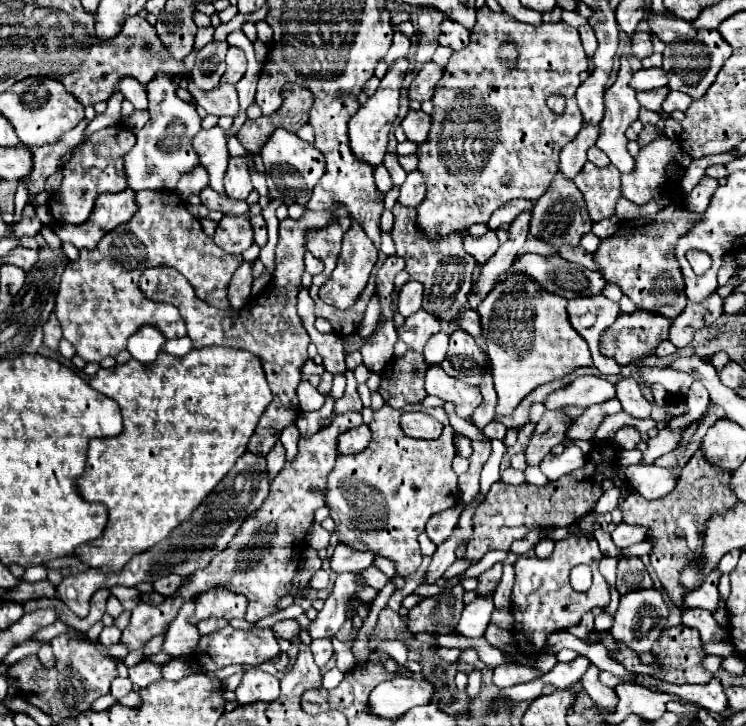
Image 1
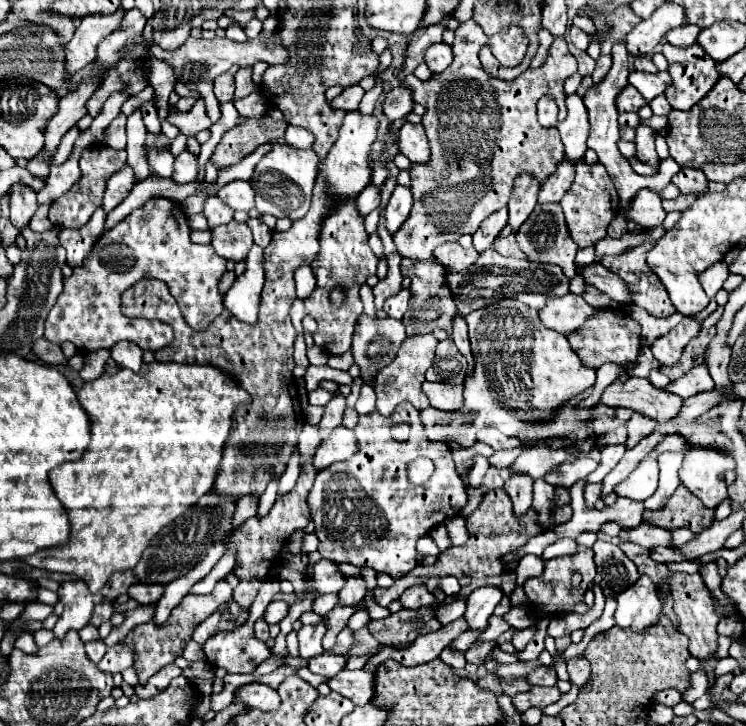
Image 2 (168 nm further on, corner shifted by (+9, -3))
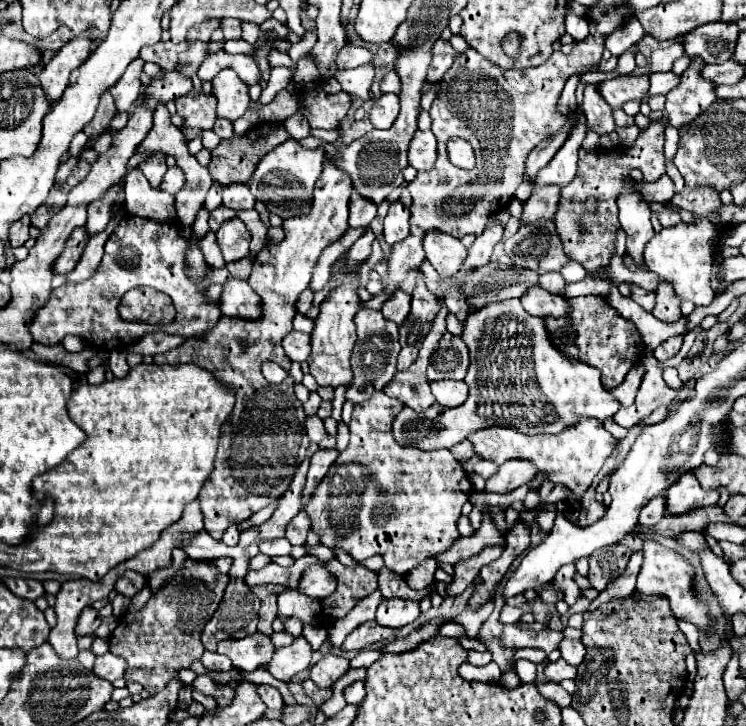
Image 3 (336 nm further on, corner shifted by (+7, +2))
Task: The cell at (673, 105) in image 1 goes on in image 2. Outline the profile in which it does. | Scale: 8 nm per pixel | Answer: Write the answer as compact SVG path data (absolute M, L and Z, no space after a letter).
M665 95L655 97L649 105L651 105L651 109L653 109L655 115L669 115L669 111L671 111L671 105L669 105L669 101L665 99Z

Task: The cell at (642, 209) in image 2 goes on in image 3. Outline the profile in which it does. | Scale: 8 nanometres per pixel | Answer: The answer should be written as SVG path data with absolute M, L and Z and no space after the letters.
M653 204L653 210L657 210L657 212L659 212L659 222L661 222L661 226L663 226L663 228L667 228L667 226L677 226L677 224L681 222L679 214L669 212L663 204Z

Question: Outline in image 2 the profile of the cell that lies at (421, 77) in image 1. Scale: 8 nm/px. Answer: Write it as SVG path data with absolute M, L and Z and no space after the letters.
M405 85L401 87L395 87L393 91L389 91L385 95L385 101L383 101L383 111L385 115L389 117L389 121L395 121L395 119L403 119L407 113L413 111L413 97L411 97L411 89L407 89Z

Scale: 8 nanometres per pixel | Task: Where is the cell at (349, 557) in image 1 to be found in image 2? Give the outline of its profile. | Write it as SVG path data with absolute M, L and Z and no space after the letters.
M321 559L313 565L313 579L319 593L339 593L339 589L345 585L347 575L339 571L339 563Z

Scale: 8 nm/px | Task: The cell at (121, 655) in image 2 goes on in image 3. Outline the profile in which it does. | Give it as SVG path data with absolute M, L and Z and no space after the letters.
M107 652L107 654L103 654L103 656L99 656L99 658L95 660L93 674L95 674L95 676L101 676L101 678L105 678L105 680L109 680L109 682L115 682L115 680L123 678L125 668L127 668L125 660L121 660L119 656Z

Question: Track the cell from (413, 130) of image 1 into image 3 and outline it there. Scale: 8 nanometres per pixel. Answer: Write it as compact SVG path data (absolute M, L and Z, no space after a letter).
M417 130L415 138L411 140L411 146L409 146L409 164L415 170L425 172L425 170L433 168L435 158L437 158L437 142L435 142L433 132Z

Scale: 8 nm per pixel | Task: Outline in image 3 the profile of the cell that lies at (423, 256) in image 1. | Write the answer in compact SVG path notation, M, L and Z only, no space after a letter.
M417 270L417 288L413 292L411 300L411 314L403 326L399 326L399 342L401 352L397 360L397 370L407 370L421 348L421 340L427 336L427 330L431 328L433 318L439 312L439 300L435 294L431 294L425 288L423 274Z

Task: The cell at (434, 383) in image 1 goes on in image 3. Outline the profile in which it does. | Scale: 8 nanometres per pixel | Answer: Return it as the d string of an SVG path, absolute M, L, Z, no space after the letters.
M459 380L431 382L431 392L435 400L445 408L457 408L467 400L467 384Z

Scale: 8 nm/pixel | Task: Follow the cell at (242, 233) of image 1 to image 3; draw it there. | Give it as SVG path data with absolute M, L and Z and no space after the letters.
M233 218L225 222L219 232L217 232L217 242L221 246L225 262L235 262L241 260L249 254L249 242L251 234L245 228L245 224L239 218Z

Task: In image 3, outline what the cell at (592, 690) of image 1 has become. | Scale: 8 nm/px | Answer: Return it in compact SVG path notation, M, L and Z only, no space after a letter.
M563 638L559 644L559 652L561 652L561 658L567 660L571 666L579 666L585 656L585 646L581 644L581 640Z

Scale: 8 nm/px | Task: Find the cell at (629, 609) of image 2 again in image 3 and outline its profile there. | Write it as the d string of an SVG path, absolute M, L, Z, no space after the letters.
M655 540L643 542L643 564L637 578L637 594L639 596L651 594L664 594L670 600L671 610L676 618L685 620L695 625L697 630L709 630L713 626L709 618L709 610L705 602L697 598L693 589L693 579L697 574L693 564L679 556L675 550L661 546Z

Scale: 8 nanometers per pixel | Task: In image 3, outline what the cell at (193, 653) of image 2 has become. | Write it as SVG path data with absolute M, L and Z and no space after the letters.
M205 652L201 662L209 672L227 672L227 670L233 668L231 660L227 656L223 656L223 654L217 654L217 652Z

